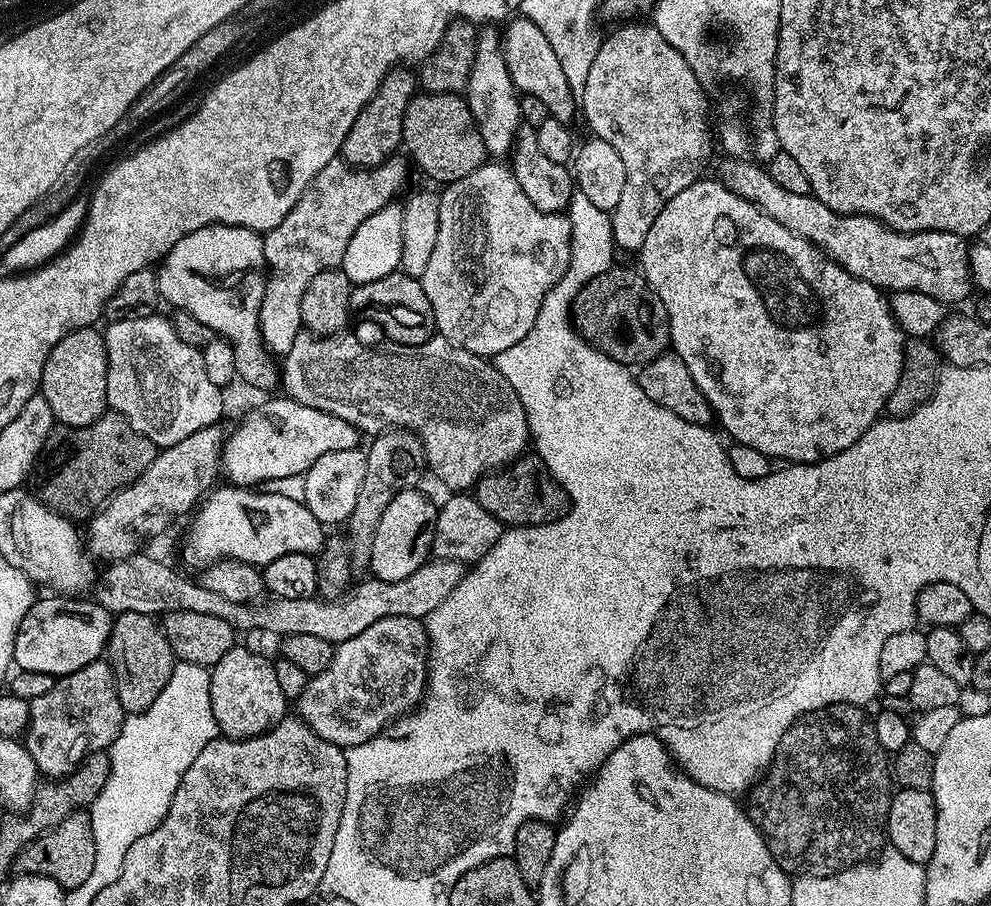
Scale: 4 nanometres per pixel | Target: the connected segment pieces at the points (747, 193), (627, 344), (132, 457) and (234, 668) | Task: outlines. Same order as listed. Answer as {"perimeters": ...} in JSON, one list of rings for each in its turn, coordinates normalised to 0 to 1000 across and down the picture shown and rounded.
{"perimeters":[[[[747,174],[742,179],[736,180],[739,182],[732,188],[731,194],[729,193],[729,202],[732,203],[741,214],[753,219],[758,225],[762,225],[763,228],[768,230],[773,237],[777,241],[781,241],[781,245],[789,245],[789,249],[793,249],[793,254],[801,254],[801,258],[805,258],[809,263],[816,265],[822,274],[826,274],[827,277],[832,278],[832,280],[835,280],[843,291],[849,291],[849,294],[858,302],[862,302],[866,307],[878,311],[884,318],[889,320],[897,320],[896,318],[900,318],[899,321],[901,323],[922,320],[926,325],[938,325],[942,330],[950,332],[957,338],[967,334],[968,331],[975,330],[977,321],[982,321],[983,315],[981,312],[981,299],[977,297],[977,280],[979,274],[975,268],[974,262],[964,260],[961,256],[903,256],[900,252],[896,252],[893,247],[889,247],[888,244],[878,241],[877,238],[859,238],[858,236],[843,234],[842,232],[838,232],[838,227],[834,227],[823,216],[818,214],[814,216],[810,216],[809,214],[797,214],[797,210],[789,210],[789,205],[785,205],[785,203],[777,196],[774,184],[768,183],[766,180],[760,179],[758,175],[756,177],[757,178],[755,178],[755,174]]],[[[619,294],[595,307],[575,337],[575,352],[592,380],[631,404],[649,403],[672,384],[672,354],[664,332],[645,299]]],[[[106,454],[101,462],[96,464],[86,472],[70,472],[64,478],[66,481],[53,489],[47,496],[46,507],[43,509],[44,522],[40,525],[40,542],[38,549],[41,555],[52,562],[61,570],[66,570],[74,576],[88,575],[97,568],[121,540],[134,534],[140,525],[155,510],[158,493],[151,488],[137,471],[120,455]]],[[[233,712],[218,733],[213,734],[210,768],[214,790],[227,816],[247,817],[267,808],[288,791],[287,762],[277,737],[262,723],[246,713]]]]}

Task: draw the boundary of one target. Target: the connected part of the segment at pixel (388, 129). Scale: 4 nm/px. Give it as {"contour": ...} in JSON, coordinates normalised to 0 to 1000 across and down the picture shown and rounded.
{"contour":[[[404,73],[393,79],[391,86],[382,95],[382,99],[375,106],[374,111],[362,124],[358,130],[346,160],[344,173],[354,184],[379,185],[395,173],[396,167],[407,156],[404,147],[407,128],[412,114],[419,105],[422,91],[419,81]]]}

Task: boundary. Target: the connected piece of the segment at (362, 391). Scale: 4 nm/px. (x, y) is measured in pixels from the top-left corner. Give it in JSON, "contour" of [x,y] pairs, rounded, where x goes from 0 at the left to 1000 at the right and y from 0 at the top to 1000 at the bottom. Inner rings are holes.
{"contour":[[[344,364],[337,368],[336,371],[316,371],[314,366],[304,365],[303,371],[298,374],[290,391],[285,395],[283,404],[283,424],[287,426],[288,436],[295,442],[299,442],[305,448],[313,448],[317,453],[325,453],[353,466],[364,478],[382,479],[388,476],[390,470],[397,474],[413,474],[420,479],[428,493],[428,506],[434,521],[437,521],[439,529],[445,534],[449,534],[457,541],[472,541],[479,535],[485,525],[495,522],[497,519],[508,518],[518,510],[526,507],[525,498],[535,490],[533,479],[533,458],[529,456],[529,445],[523,439],[523,435],[511,422],[511,417],[499,404],[499,401],[493,400],[489,394],[479,393],[477,389],[469,389],[467,384],[460,383],[453,375],[441,374],[438,389],[424,389],[428,386],[392,386],[396,389],[386,389],[383,384],[374,384],[371,380],[366,380],[359,371],[354,371],[353,365]],[[448,393],[452,393],[452,424],[448,424]],[[424,459],[440,459],[440,464],[424,464]]]}

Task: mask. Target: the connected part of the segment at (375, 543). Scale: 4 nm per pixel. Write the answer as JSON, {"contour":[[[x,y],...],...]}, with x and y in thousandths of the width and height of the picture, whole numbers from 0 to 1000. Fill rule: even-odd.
{"contour":[[[411,538],[401,542],[384,567],[384,575],[376,587],[373,599],[375,610],[371,623],[375,626],[374,635],[381,640],[402,642],[418,629],[422,629],[429,618],[433,617],[436,602],[436,579],[442,562],[427,542]]]}

